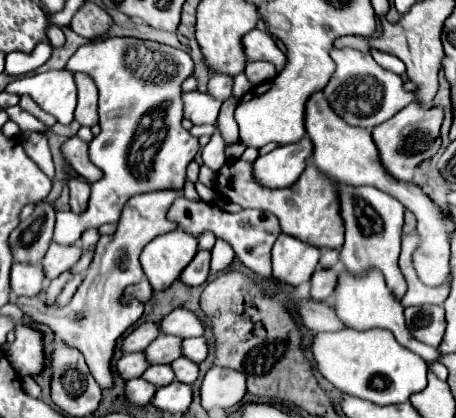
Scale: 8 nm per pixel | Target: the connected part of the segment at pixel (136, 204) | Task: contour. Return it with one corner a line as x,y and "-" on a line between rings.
160,190
160,192
148,192
148,194
138,194
134,198
130,198
130,202
127,202
126,208
124,208
124,216
120,216
116,234
100,238
100,244
96,246
96,254
90,264
90,270
88,270
82,286
78,288
78,292
74,294
74,298
70,300
70,304
66,308
48,310
38,297
21,298
21,310
24,315
31,317
34,322
48,324
60,340
64,340
70,346
76,346
84,354
92,376
104,390
114,386
110,360
114,356
118,338
144,312
144,306
138,300
132,300
132,304
122,304
120,302
122,292
126,286
136,284
140,278
144,278
144,272
142,272
142,266
138,260
144,246
152,238
176,228
176,224
172,224
172,220
166,218
168,208
172,206
172,200
176,196
180,196
178,190

